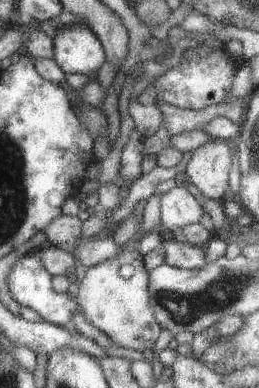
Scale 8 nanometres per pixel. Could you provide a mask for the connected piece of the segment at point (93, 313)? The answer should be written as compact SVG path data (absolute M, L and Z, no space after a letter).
M128 240L110 259L87 267L78 284L76 303L84 319L103 332L113 344L142 352L154 344L160 328L149 304L146 287L148 271L142 265L137 243Z

